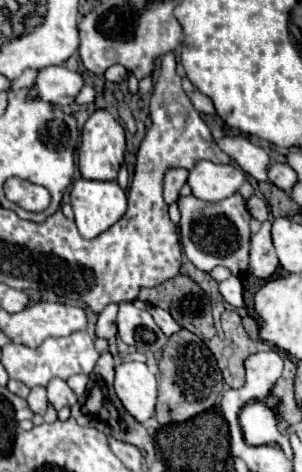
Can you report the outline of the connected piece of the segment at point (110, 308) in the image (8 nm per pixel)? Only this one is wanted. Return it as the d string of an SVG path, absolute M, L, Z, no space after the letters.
M112 302L104 308L104 312L98 316L98 322L96 322L96 336L106 340L116 336L116 314L118 314L118 304Z

